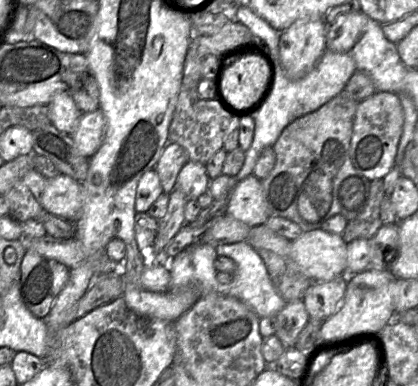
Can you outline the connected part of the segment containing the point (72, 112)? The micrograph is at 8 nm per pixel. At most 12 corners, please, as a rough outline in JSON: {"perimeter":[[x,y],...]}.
{"perimeter":[[57,92],[47,106],[51,123],[71,136],[82,115],[71,92]]}

